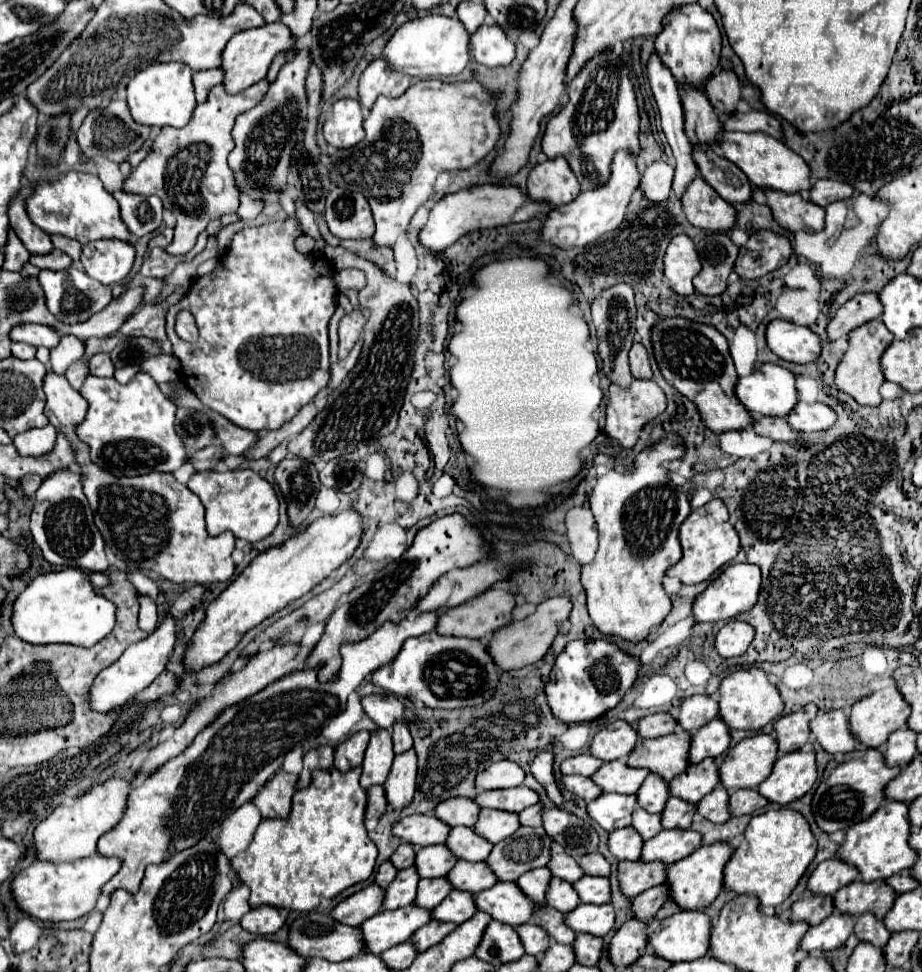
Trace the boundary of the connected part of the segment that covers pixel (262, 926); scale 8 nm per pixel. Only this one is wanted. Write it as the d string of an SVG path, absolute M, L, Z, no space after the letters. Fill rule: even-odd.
M260 906L250 910L242 920L240 926L252 934L276 934L288 920L288 912L282 908L272 906Z

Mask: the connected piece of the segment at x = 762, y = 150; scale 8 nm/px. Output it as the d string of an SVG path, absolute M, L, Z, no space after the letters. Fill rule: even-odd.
M724 132L718 138L718 144L714 144L718 154L724 158L730 158L754 186L760 188L772 188L786 194L794 194L802 188L810 188L810 168L808 164L790 148L786 148L780 140L760 134L744 134L744 132Z

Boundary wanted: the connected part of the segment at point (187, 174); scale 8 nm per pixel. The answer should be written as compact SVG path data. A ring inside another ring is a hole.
M260 80L258 84L230 96L222 86L210 90L210 96L204 104L196 106L190 122L184 128L164 126L156 140L152 142L152 152L134 168L134 172L126 178L124 190L134 194L154 194L158 196L168 210L178 218L174 228L174 240L166 248L172 256L184 256L196 244L200 232L206 230L210 220L218 220L224 214L234 214L238 210L238 190L234 186L232 170L226 162L232 142L232 126L240 112L256 106L268 90L268 80ZM178 154L188 154L178 162Z

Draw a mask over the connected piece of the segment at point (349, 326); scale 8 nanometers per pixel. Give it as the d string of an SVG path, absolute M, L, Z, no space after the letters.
M354 310L352 314L346 314L340 320L338 326L338 334L340 334L340 350L338 350L338 358L346 358L354 346L354 342L362 336L362 328L366 324L366 318Z

